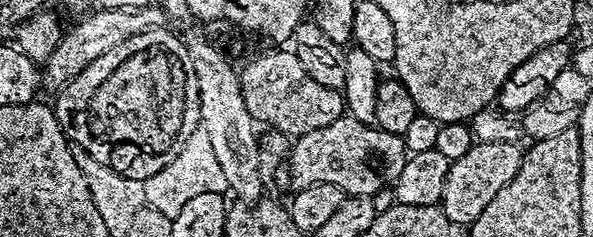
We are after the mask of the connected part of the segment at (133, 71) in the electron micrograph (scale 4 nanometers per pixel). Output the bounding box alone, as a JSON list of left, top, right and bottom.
[54,27,201,182]

